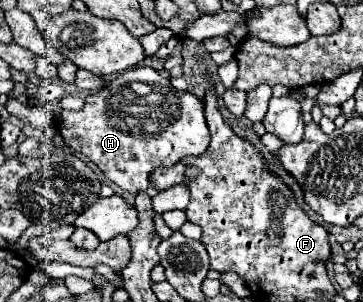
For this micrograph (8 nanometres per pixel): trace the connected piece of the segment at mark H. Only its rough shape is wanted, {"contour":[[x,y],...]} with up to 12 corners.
{"contour":[[151,67],[63,109],[67,147],[129,193],[201,155],[203,101]]}

